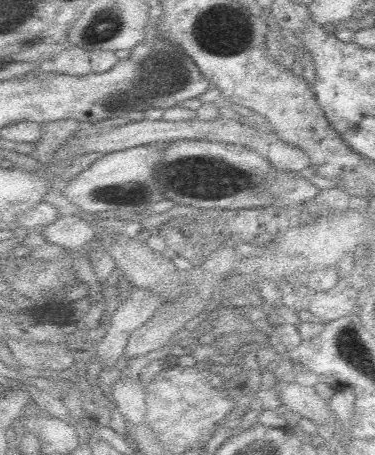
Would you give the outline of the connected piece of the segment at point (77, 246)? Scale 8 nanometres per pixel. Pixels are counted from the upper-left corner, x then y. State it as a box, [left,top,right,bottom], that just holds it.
[41,216,94,253]

